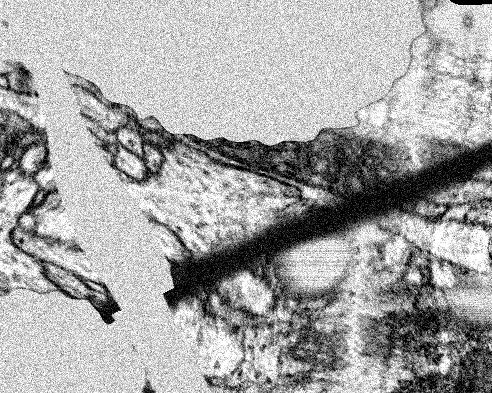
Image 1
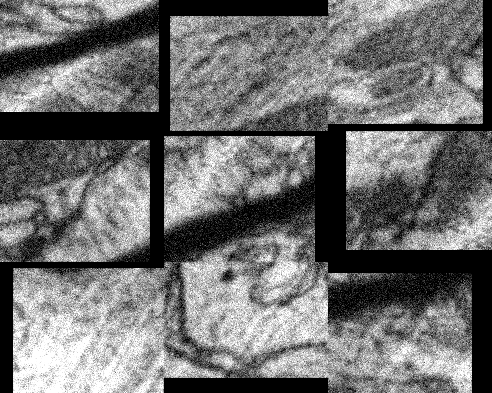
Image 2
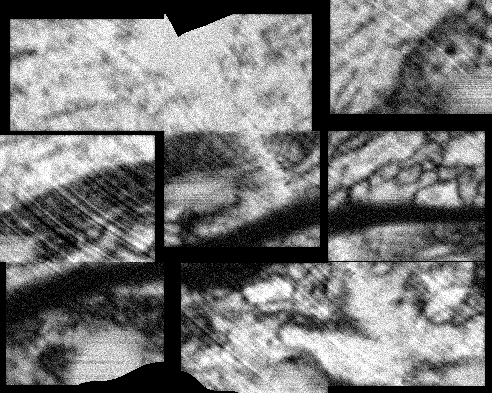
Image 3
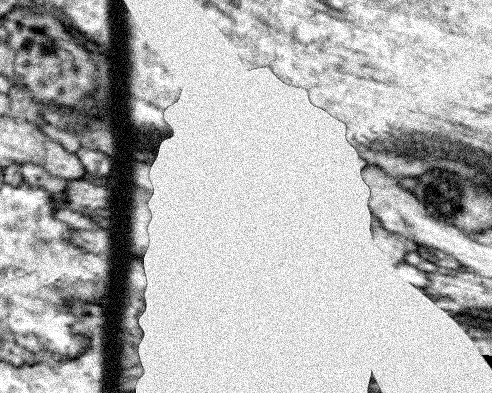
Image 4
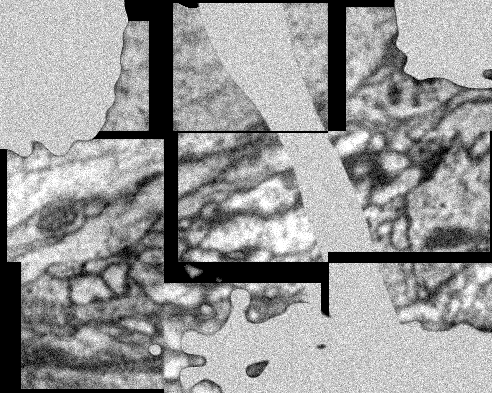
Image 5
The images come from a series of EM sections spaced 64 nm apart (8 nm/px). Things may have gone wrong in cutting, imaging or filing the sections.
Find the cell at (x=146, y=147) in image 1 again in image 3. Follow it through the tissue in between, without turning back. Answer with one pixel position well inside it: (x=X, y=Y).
(x=360, y=194)

